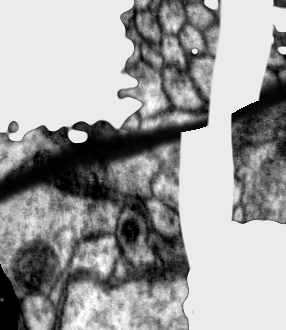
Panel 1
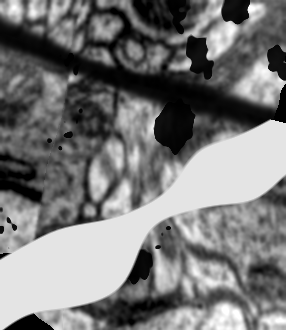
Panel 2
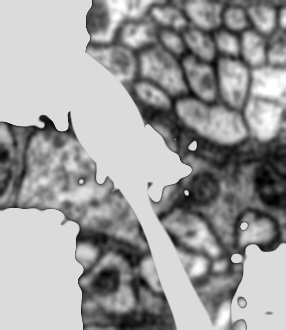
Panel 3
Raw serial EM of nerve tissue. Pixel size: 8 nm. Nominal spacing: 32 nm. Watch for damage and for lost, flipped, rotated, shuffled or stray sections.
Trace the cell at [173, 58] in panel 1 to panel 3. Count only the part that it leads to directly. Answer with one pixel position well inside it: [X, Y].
[203, 46]

